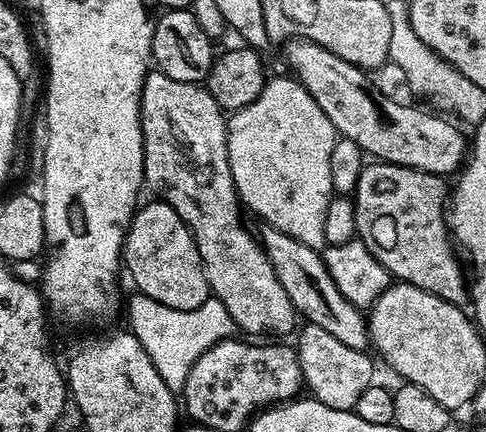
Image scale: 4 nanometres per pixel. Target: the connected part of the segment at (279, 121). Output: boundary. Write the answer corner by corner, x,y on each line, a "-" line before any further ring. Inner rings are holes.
286,76
270,78
253,103
230,114
227,158
240,202
251,205
260,222
322,250
327,245
325,213
333,196
331,160
337,134
313,95
294,76

